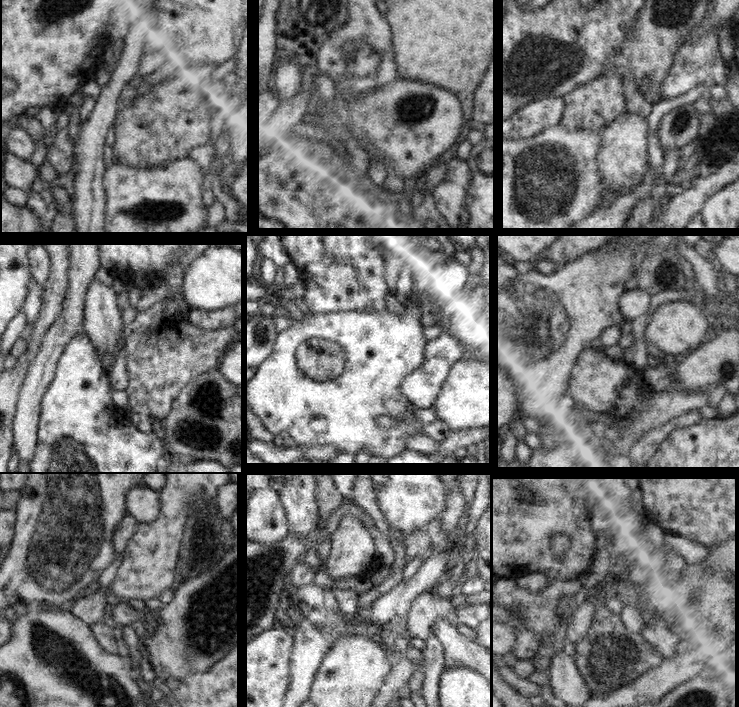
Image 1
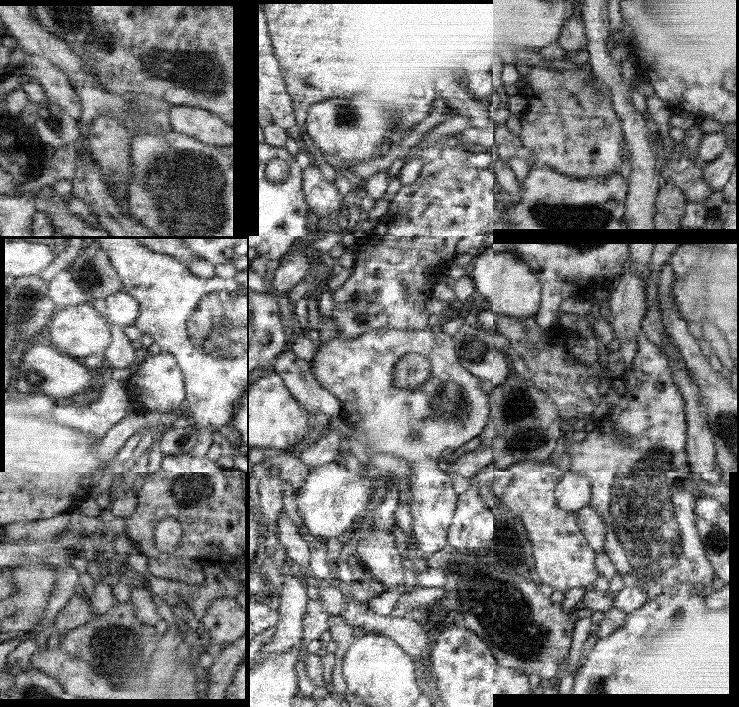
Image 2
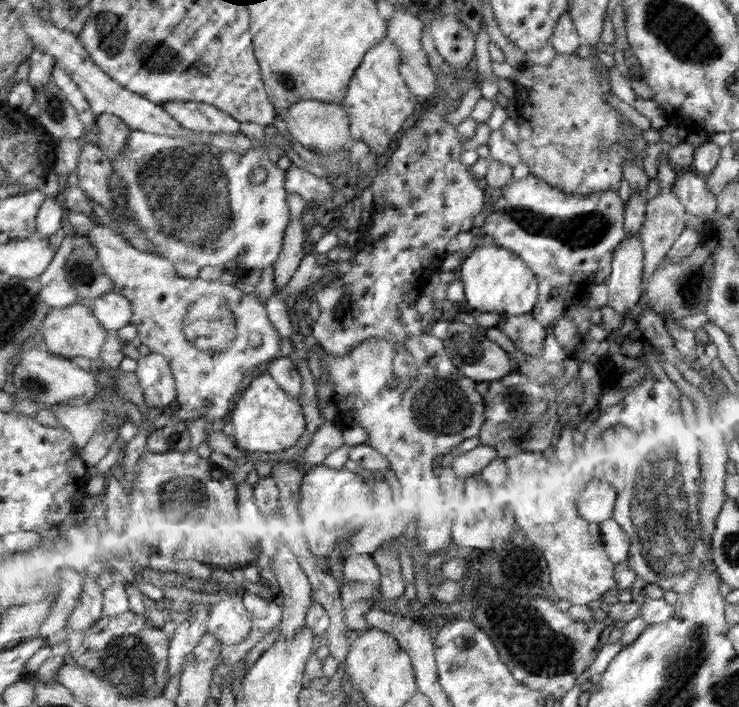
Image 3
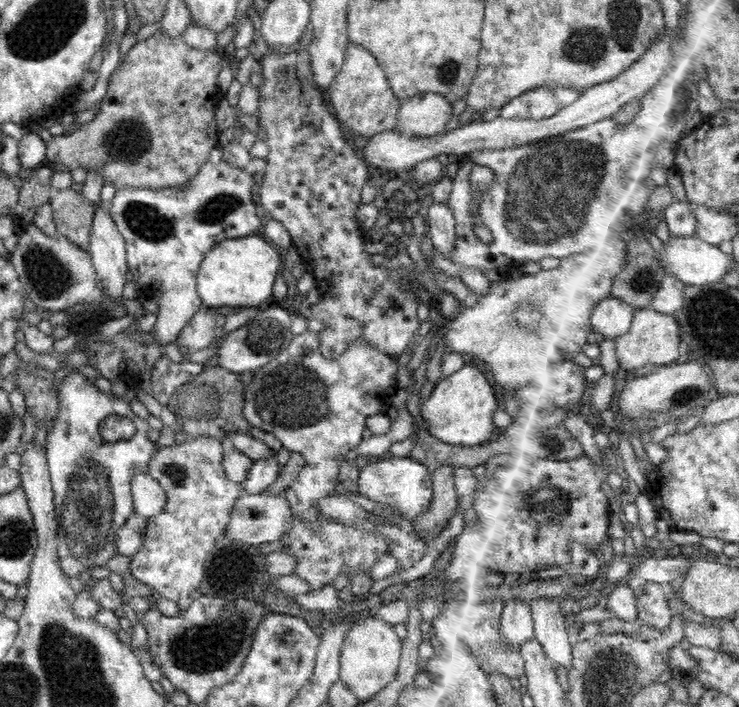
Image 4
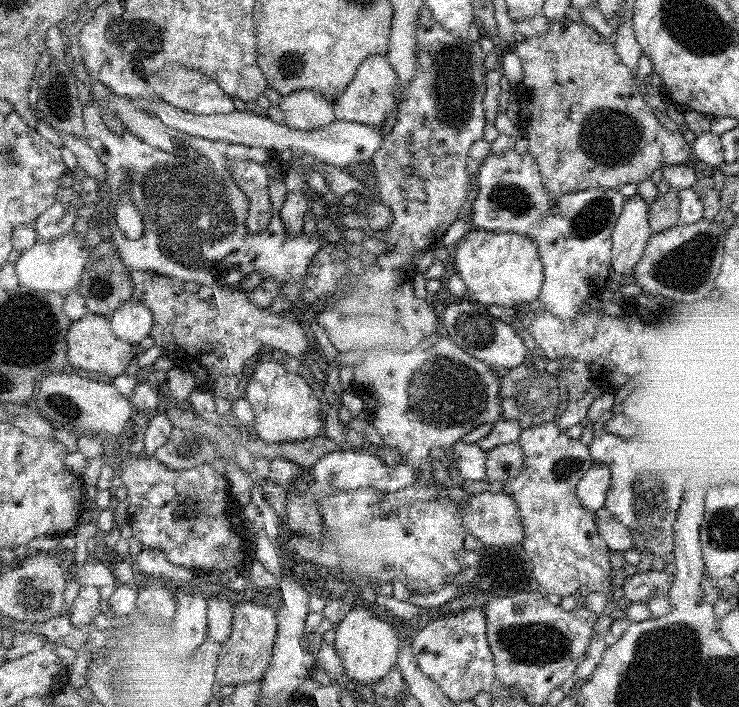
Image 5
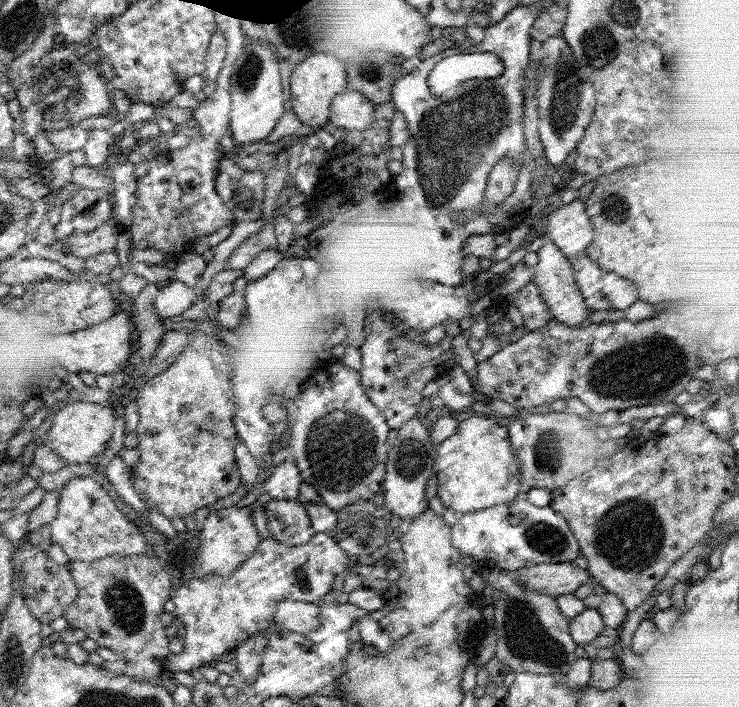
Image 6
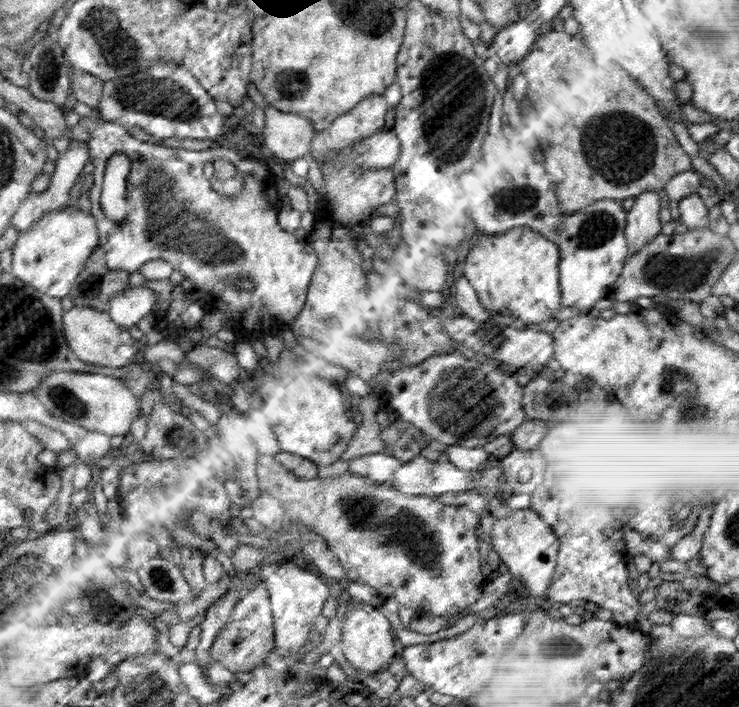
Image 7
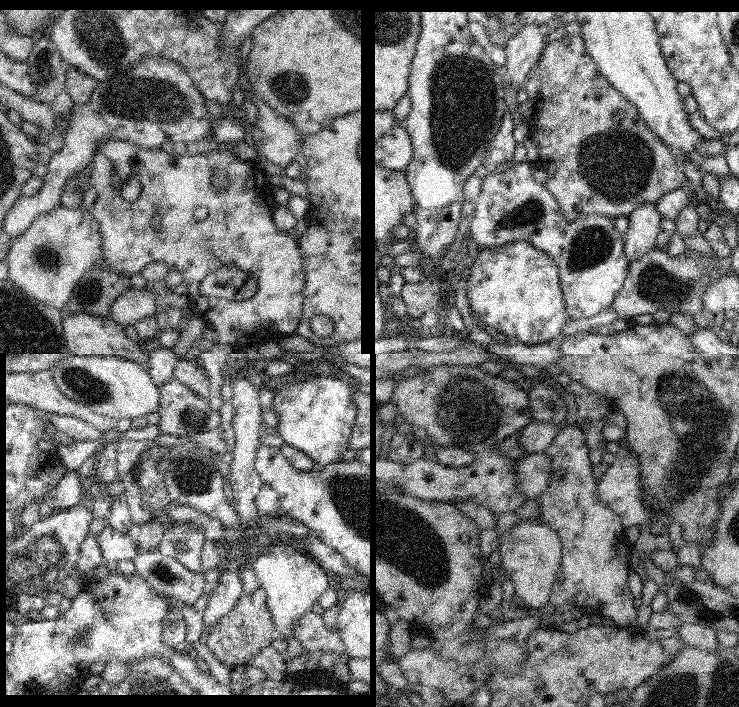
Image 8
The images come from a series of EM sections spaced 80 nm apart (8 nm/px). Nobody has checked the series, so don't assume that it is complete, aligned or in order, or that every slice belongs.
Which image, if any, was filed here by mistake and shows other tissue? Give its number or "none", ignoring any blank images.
none

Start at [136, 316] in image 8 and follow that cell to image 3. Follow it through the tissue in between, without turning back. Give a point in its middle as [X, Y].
[114, 311]

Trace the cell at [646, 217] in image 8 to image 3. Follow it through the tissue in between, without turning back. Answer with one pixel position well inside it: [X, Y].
[623, 291]

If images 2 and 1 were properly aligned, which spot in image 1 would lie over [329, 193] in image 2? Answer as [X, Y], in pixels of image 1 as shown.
[438, 188]

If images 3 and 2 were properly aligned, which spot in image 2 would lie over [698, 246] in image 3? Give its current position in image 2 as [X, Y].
[702, 252]

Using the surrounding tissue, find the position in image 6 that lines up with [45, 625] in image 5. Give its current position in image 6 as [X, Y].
[32, 106]

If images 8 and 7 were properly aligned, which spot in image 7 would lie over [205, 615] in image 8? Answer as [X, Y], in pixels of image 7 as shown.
[206, 623]

